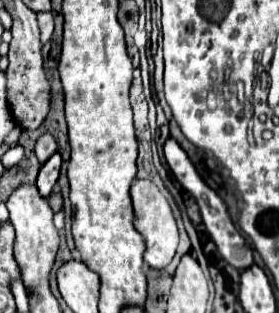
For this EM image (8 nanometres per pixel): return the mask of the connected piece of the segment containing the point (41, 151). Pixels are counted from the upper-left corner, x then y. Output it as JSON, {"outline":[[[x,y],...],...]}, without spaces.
{"outline":[[[43,133],[43,135],[39,137],[37,145],[35,145],[35,155],[37,155],[39,163],[43,165],[55,151],[57,151],[57,143],[55,143],[53,135],[51,135],[51,133]]]}

